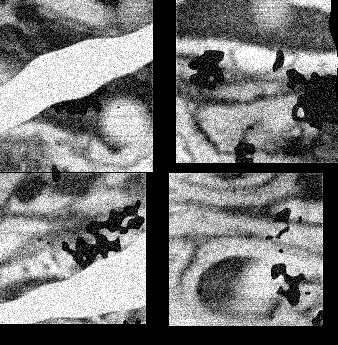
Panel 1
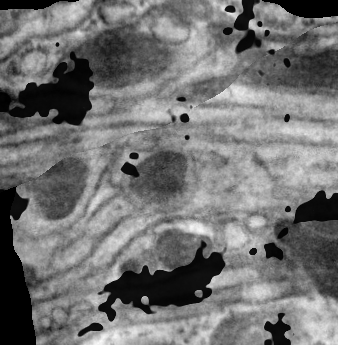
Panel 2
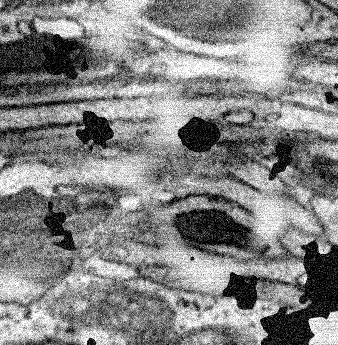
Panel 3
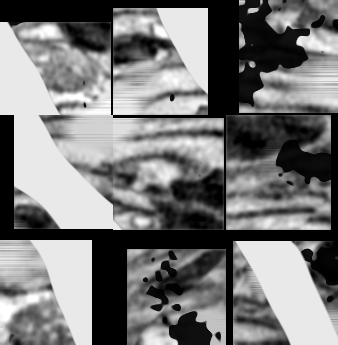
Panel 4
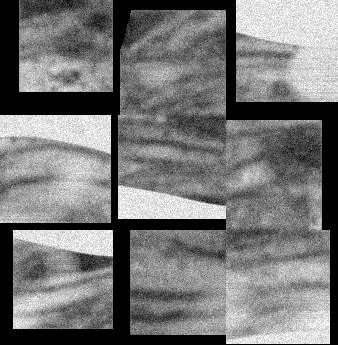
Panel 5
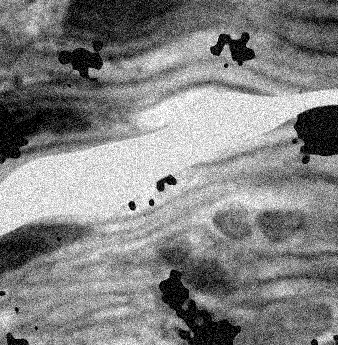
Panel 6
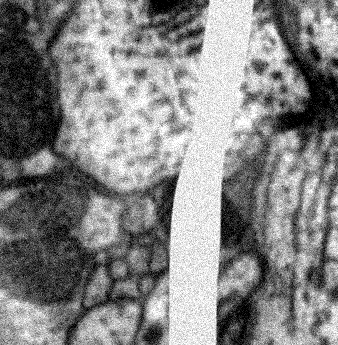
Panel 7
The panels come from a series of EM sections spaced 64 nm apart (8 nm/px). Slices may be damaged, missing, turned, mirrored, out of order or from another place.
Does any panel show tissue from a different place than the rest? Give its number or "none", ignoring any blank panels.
7

